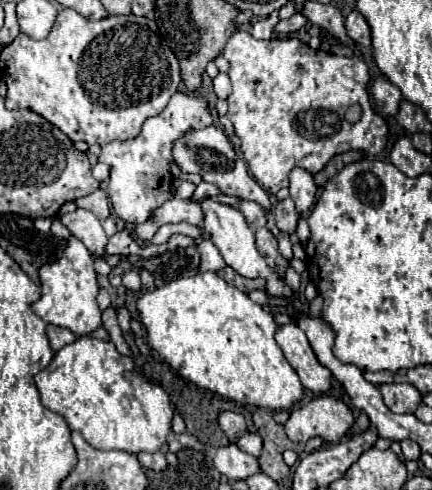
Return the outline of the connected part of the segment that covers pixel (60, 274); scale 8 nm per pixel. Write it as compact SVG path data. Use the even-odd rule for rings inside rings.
M71 237L67 241L67 247L65 247L61 259L55 263L43 265L39 269L39 277L41 277L41 299L37 303L33 303L31 309L45 323L65 327L75 337L89 335L103 325L101 311L97 307L99 283L97 283L97 273L93 269L93 257L79 239Z

